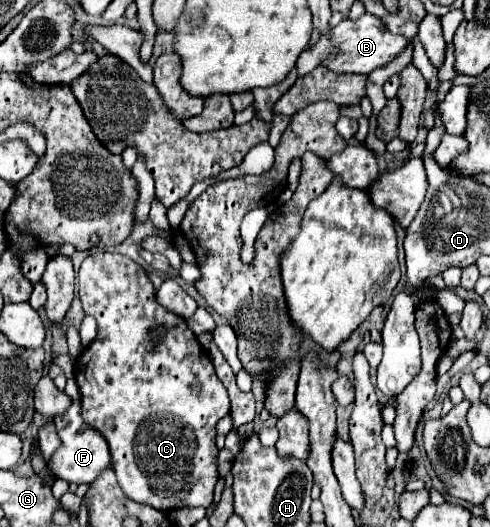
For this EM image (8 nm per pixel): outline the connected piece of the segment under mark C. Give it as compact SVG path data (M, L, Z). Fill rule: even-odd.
M93 251L79 267L79 297L85 315L93 315L99 325L97 339L75 363L75 381L81 391L81 415L97 429L111 453L111 467L127 497L151 505L159 511L181 507L211 507L213 489L219 479L215 445L215 425L229 413L229 397L215 375L213 363L199 345L185 319L165 311L155 301L155 291L133 259L113 251ZM165 327L165 337L153 341L151 331Z

